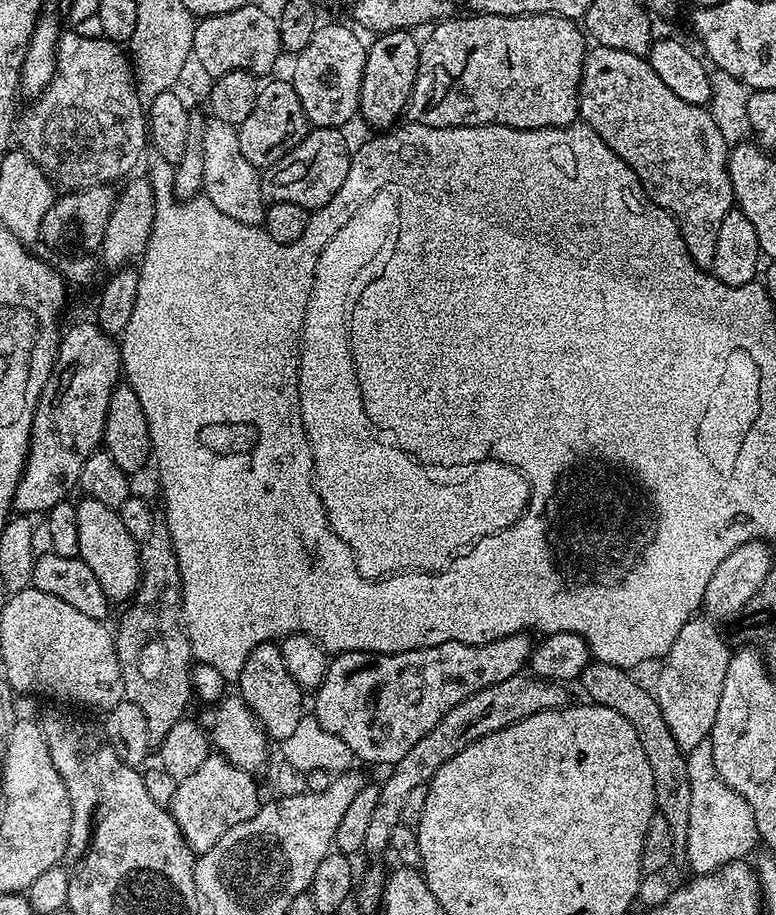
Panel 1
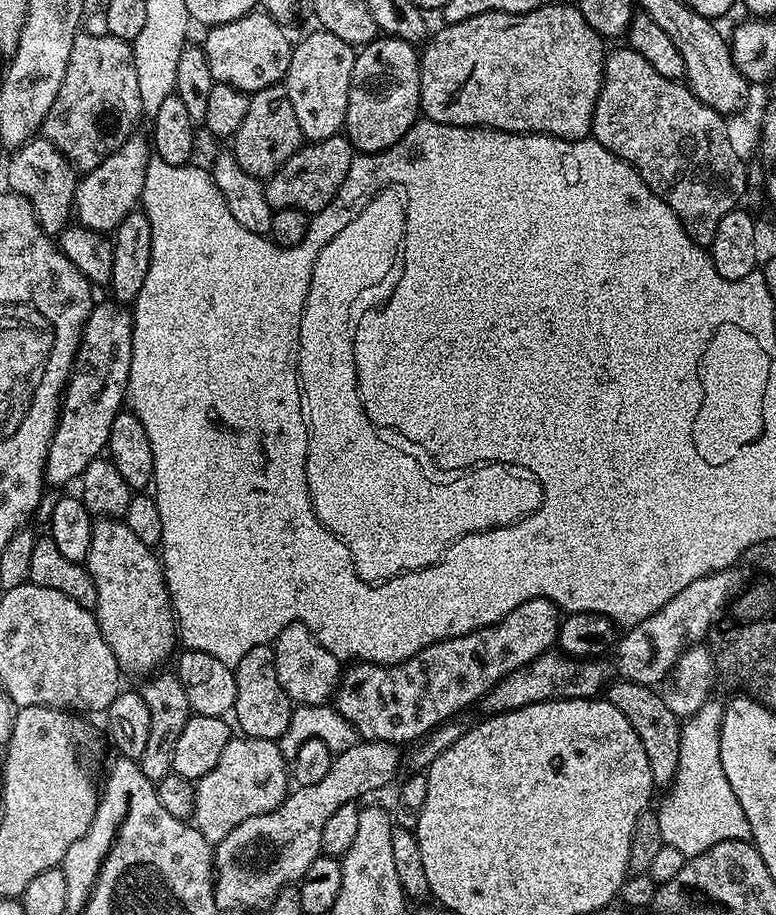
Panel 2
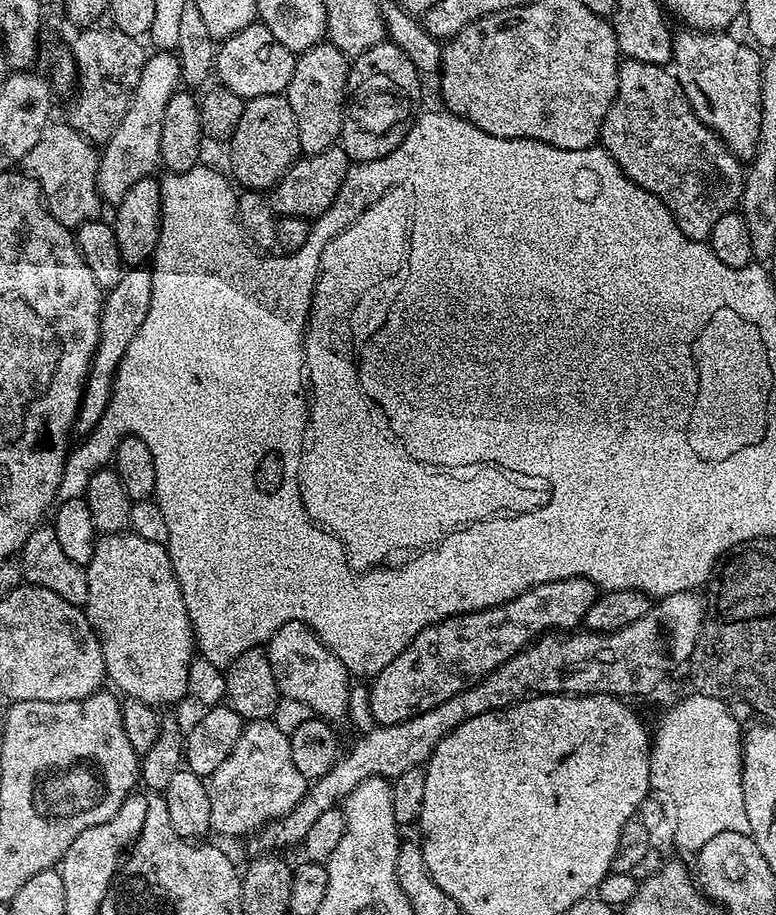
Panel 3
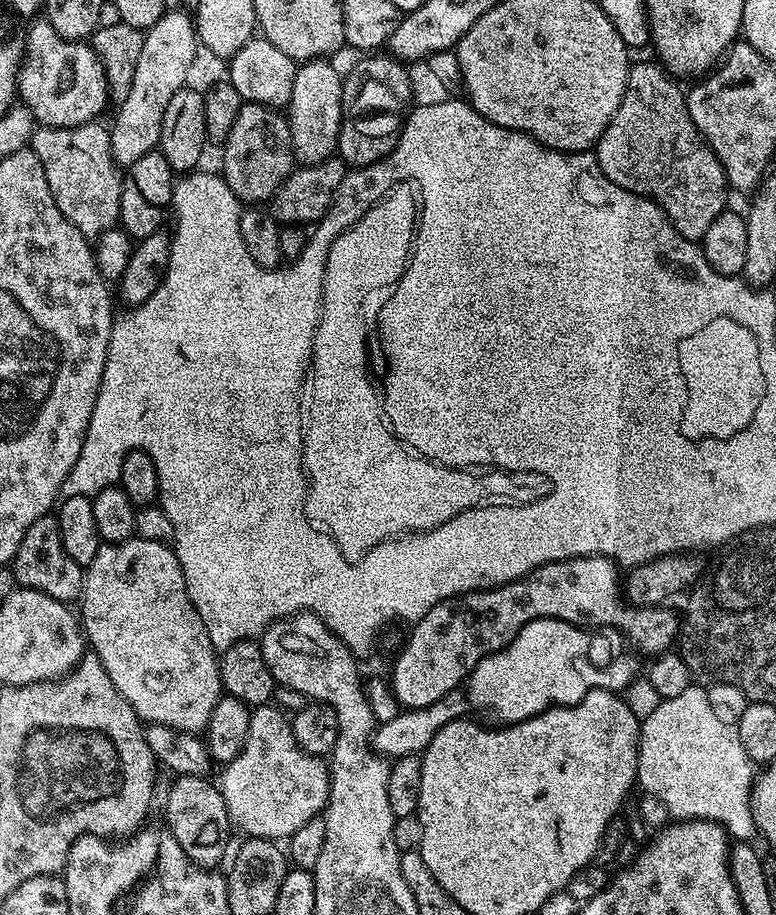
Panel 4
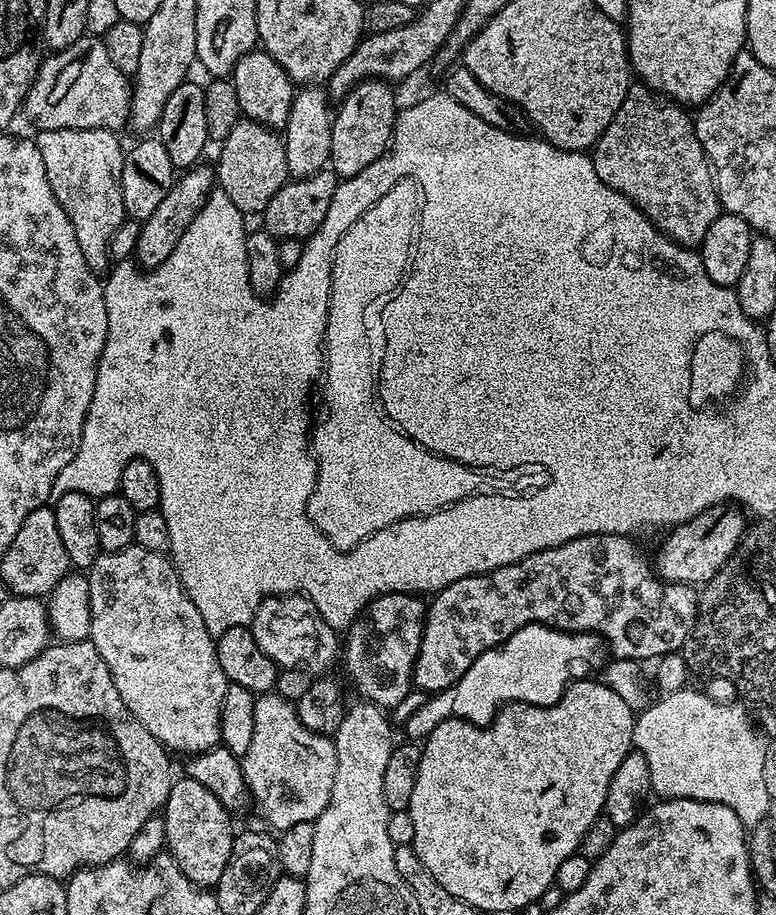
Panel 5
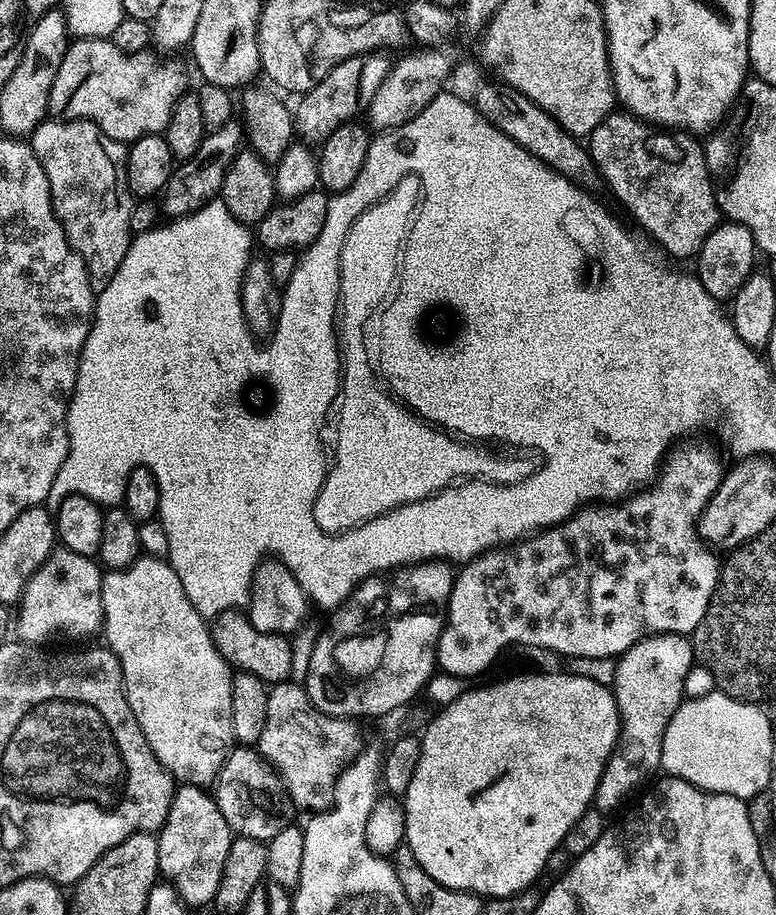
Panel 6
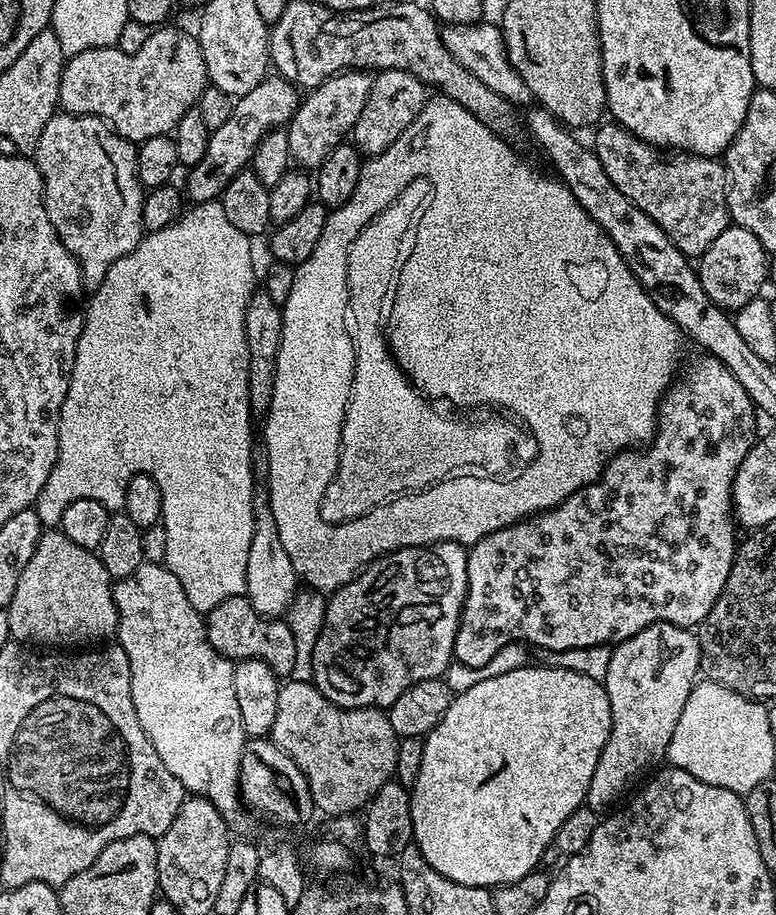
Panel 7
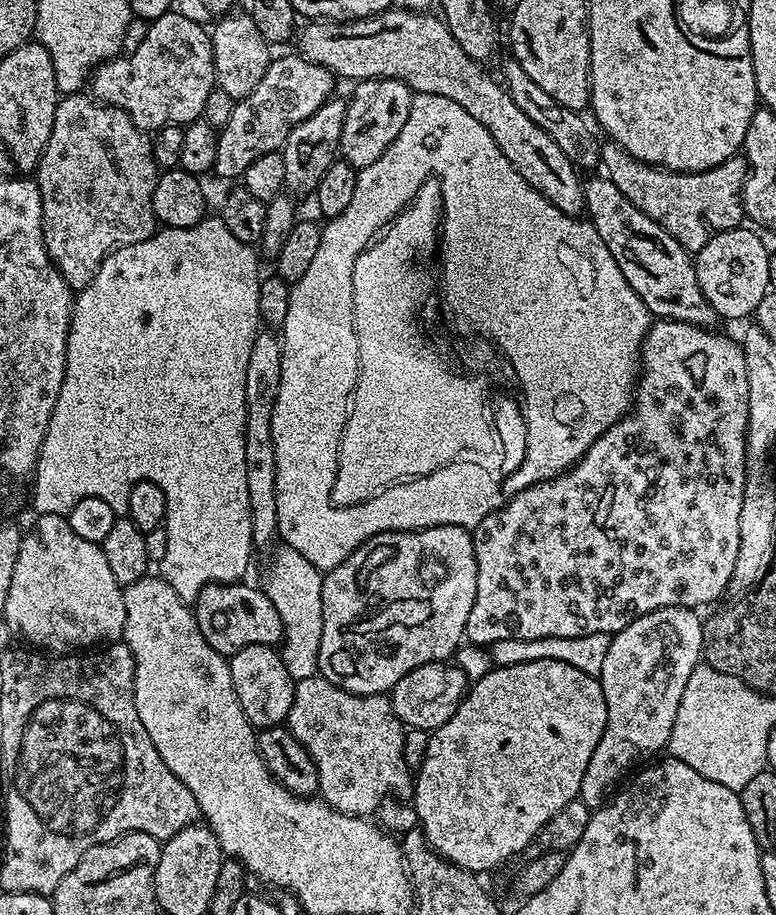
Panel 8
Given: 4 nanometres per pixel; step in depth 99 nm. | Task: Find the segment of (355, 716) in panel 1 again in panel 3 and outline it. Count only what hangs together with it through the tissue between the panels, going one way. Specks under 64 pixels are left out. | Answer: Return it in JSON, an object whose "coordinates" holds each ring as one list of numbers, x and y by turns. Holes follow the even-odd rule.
{"coordinates":[[575,576,565,580,551,580,545,584,536,584,533,588,527,588,518,598,507,600,486,610,467,612,461,616,446,618,441,624,430,626,390,662,390,666,383,668,378,675,371,677,369,687,370,710,377,725,397,724,406,722,442,702,446,698,454,698,462,690,466,690,471,684,477,684,483,680,495,668,501,668,507,660,516,656,529,647,537,638,543,637,547,628,572,628,583,625,586,610,595,602,598,595,596,585,589,580,583,580]]}

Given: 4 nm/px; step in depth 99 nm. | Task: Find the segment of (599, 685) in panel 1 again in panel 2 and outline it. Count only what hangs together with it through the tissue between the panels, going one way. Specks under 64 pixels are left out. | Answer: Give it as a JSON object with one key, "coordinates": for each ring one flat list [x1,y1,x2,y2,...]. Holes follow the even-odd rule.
{"coordinates":[[616,678,607,685,606,698,612,703,614,710,619,710,626,718,626,722,634,726,634,734,638,734,638,742,642,742,642,750,646,750,646,762,650,762,653,785,671,785,678,766,681,717,676,716,674,710,670,710,670,706,666,706,659,691,650,684]]}

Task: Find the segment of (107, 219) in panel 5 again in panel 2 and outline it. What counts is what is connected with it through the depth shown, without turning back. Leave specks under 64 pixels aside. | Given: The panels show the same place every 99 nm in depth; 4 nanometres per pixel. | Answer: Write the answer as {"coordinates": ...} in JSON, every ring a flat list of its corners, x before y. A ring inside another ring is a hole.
{"coordinates":[[43,138,31,139,9,156,12,157,8,160,7,187,16,195,24,196,28,200,44,232,59,234,68,227,73,215,77,169,72,167,72,163,49,140]]}

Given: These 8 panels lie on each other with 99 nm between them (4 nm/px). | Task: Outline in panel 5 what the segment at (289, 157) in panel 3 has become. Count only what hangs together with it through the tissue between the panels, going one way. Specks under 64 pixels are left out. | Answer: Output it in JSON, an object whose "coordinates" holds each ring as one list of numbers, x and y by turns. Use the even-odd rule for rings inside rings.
{"coordinates":[[242,118,234,126,234,130,230,130,230,134,226,134,226,138,219,145,219,148,220,161,214,164,216,184,219,191,224,192,226,198,230,198,230,202,234,202,234,206,238,206,240,212,263,214,266,210,266,202,270,202,270,198,274,198,274,194,278,194,280,187,287,184,290,179,286,166,286,150,284,149,281,133,266,127,265,124]]}

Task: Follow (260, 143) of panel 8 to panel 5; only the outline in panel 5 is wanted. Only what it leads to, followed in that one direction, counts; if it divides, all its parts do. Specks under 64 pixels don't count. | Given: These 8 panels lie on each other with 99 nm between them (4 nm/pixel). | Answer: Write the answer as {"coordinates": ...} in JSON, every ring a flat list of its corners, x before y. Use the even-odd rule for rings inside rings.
{"coordinates":[[193,166,183,173,184,176,173,183,171,190,166,194,166,198,162,198,162,202,154,210,154,214,150,214,150,218,142,221,140,233,138,234,138,246,136,247,135,263,141,269,151,270,162,266,162,262,166,262,166,258,170,258,170,254,174,254,174,246,178,246,178,238,182,238,182,234,186,234,186,230,190,226,190,222,194,222,194,218,202,210,202,206,208,200,208,196,214,190,216,184,216,174,211,167,200,168,201,166]]}

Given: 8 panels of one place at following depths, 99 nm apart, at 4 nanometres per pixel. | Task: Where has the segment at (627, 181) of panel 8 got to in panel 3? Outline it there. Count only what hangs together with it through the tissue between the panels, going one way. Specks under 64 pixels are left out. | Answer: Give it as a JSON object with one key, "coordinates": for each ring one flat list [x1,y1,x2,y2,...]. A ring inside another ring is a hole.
{"coordinates":[[625,59,623,63,621,63,620,69,618,70,618,90,616,91,614,102,610,106,610,110,606,114,606,118,600,127,599,143,605,152,612,155,613,162,628,175,629,180,634,181,638,186,642,186,650,194,654,194,668,207,668,213,672,215,674,222,678,222,678,226,682,230,682,234,686,234,686,238,707,241,708,236,714,230,714,222,718,222,718,218,722,218,727,212,733,211,733,209,739,205,740,196,744,192,744,174,746,171,741,157,734,155,722,142,722,138,718,138,718,134,714,134,698,119,690,106,690,102,686,98,686,94,682,90,682,86,667,67,629,59]]}

